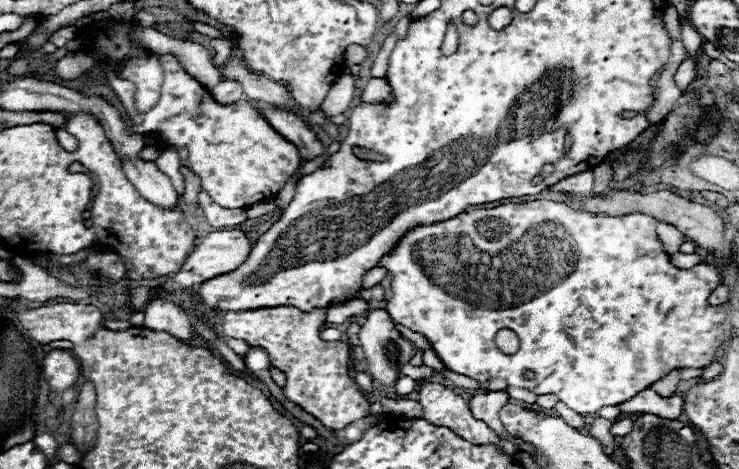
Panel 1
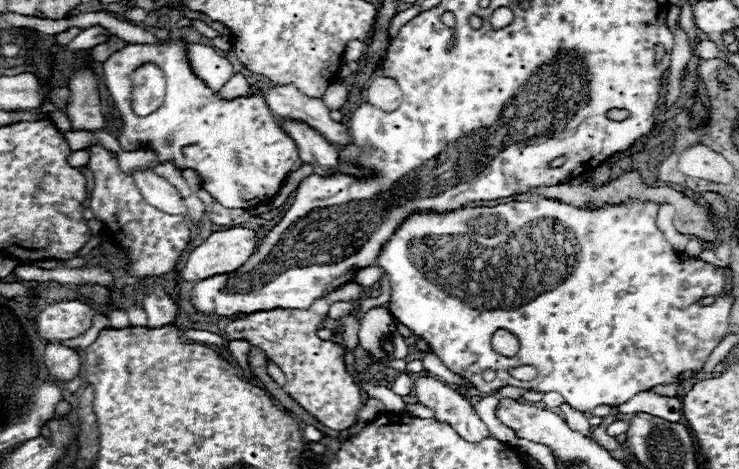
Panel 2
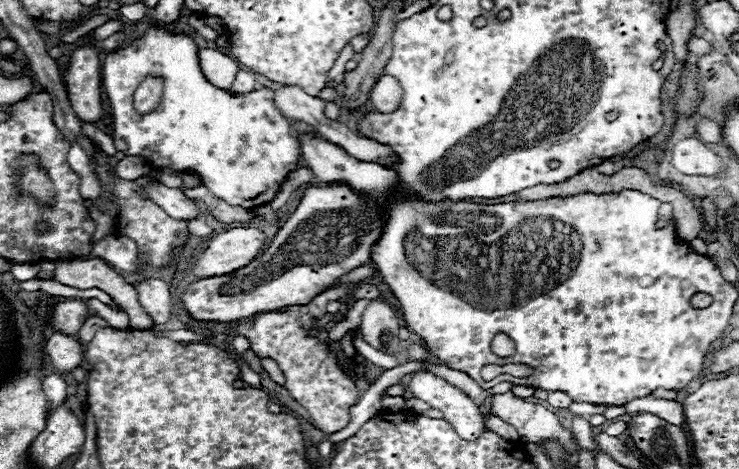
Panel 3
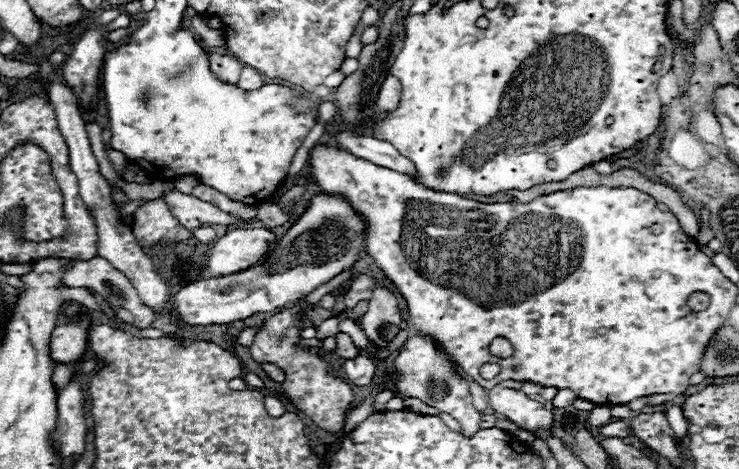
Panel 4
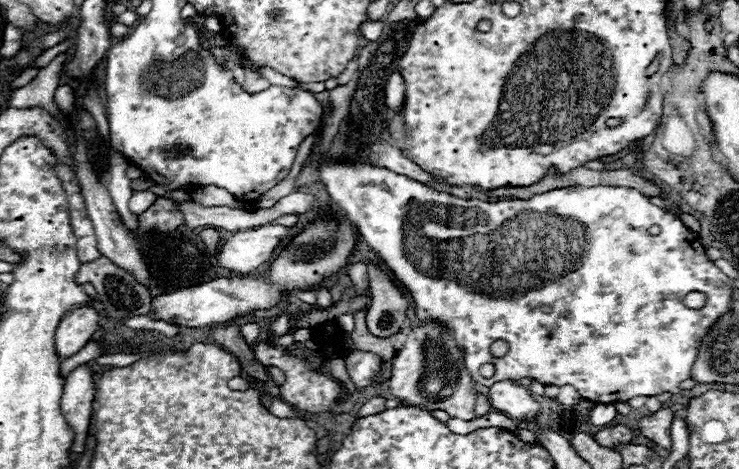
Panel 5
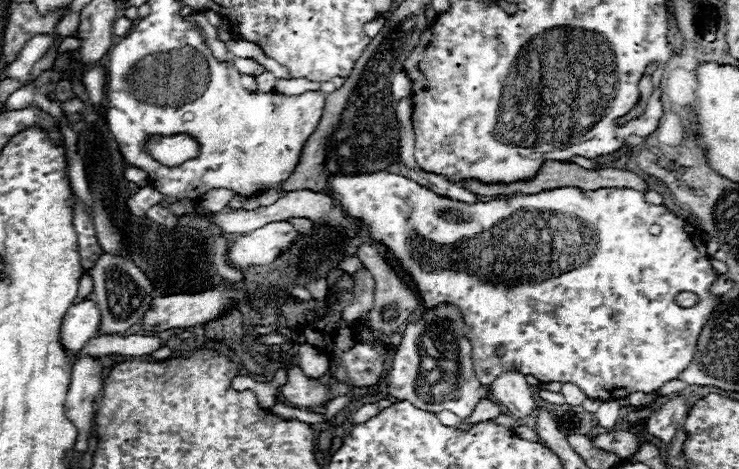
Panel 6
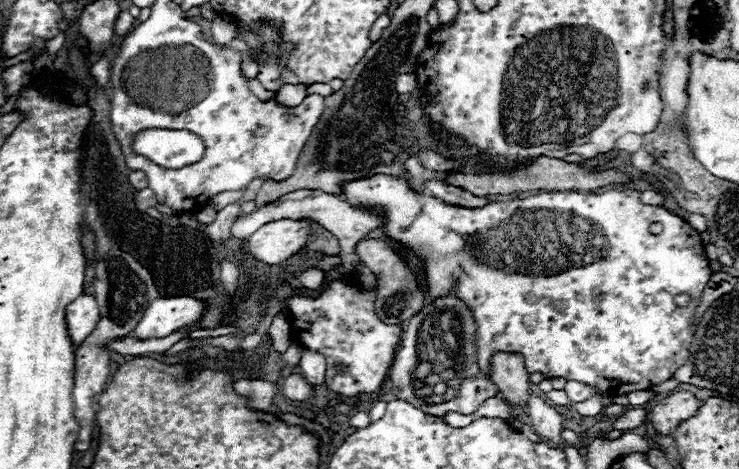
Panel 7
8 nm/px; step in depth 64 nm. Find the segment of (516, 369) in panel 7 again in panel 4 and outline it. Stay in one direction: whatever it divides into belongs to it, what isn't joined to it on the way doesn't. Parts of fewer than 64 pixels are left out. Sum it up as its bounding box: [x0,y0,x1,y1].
[490,384,552,432]

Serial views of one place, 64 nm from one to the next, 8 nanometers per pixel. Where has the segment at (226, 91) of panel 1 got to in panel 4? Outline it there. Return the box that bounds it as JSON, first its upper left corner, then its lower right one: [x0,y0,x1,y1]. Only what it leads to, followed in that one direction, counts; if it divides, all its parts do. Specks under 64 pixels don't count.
[236,70,264,92]

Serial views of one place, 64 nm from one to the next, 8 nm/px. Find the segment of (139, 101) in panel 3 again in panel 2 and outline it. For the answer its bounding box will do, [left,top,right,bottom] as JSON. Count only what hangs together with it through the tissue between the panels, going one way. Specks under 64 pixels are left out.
[132,64,166,116]

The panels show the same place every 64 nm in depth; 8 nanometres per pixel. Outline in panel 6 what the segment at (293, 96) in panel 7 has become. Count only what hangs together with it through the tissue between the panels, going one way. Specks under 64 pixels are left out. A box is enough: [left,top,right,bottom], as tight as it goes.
[274,78,318,96]

